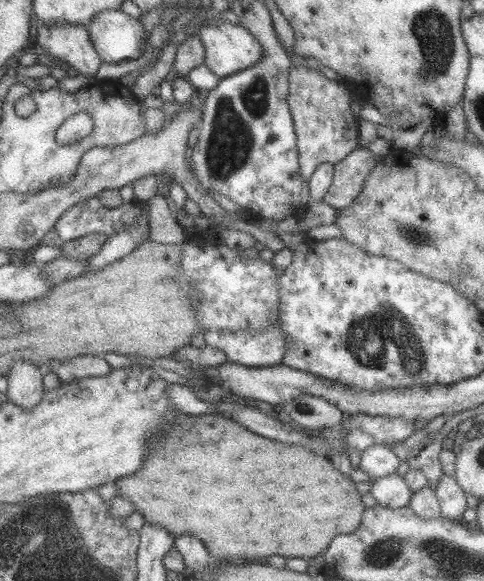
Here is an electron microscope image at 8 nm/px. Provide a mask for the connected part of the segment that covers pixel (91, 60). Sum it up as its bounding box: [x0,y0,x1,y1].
[36,25,102,77]

